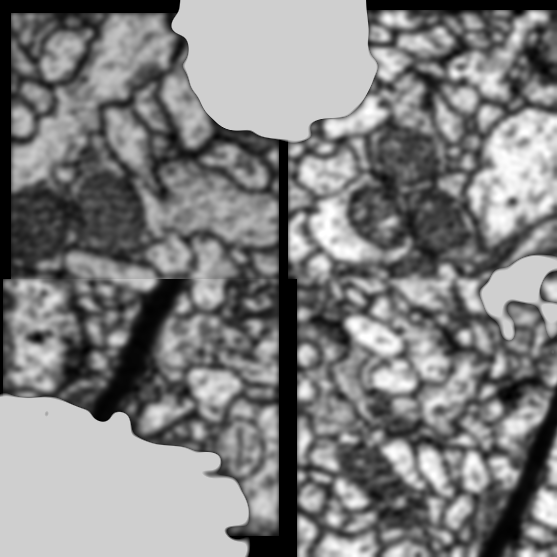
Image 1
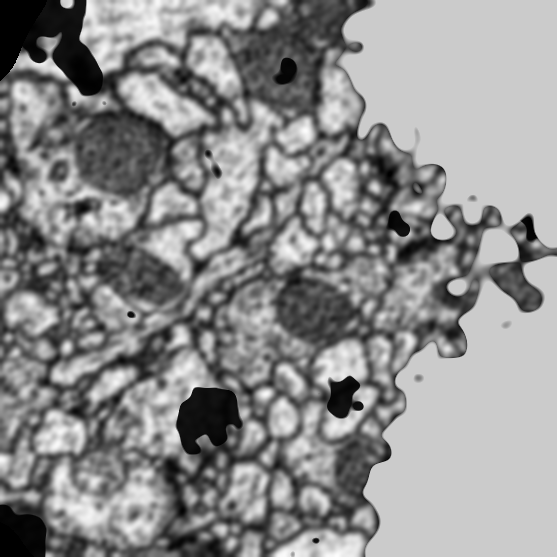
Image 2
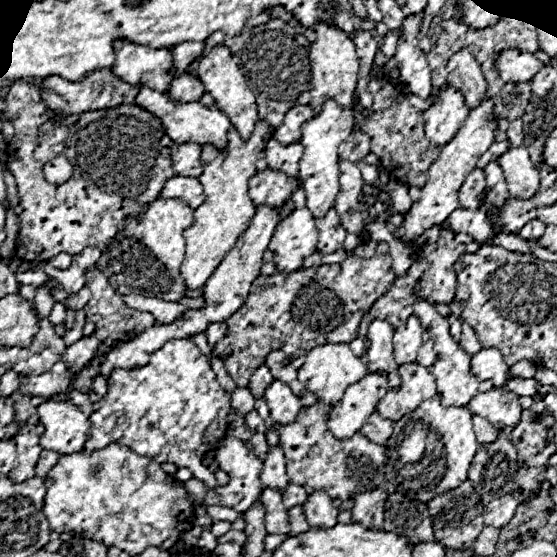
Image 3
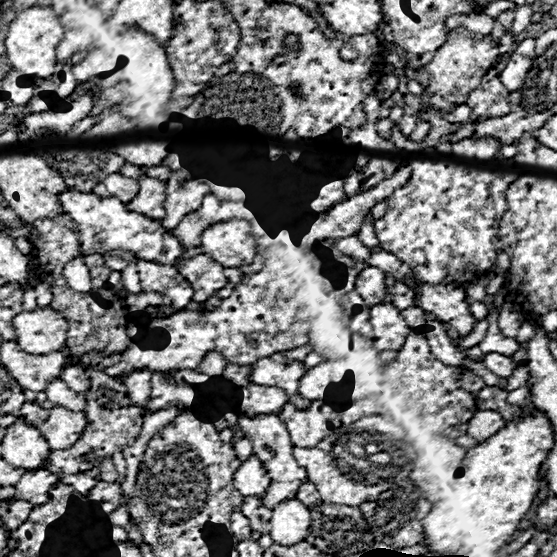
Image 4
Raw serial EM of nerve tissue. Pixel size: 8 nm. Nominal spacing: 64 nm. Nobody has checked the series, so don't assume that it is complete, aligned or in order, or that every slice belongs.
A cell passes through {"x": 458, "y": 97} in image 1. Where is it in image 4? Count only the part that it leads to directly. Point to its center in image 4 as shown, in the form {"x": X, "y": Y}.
{"x": 443, "y": 348}

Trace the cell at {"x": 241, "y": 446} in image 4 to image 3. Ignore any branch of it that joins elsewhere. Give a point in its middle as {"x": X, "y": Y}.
{"x": 470, "y": 341}

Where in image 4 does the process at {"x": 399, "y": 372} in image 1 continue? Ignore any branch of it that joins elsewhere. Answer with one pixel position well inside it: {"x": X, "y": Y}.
{"x": 43, "y": 331}

